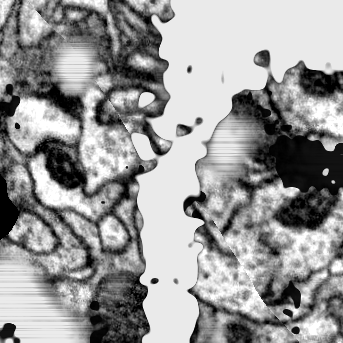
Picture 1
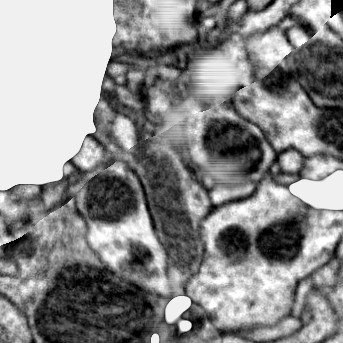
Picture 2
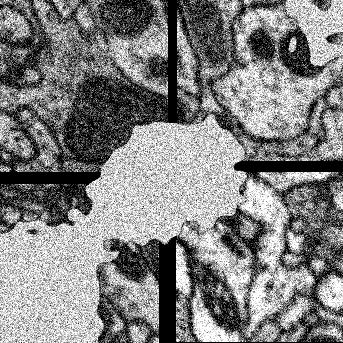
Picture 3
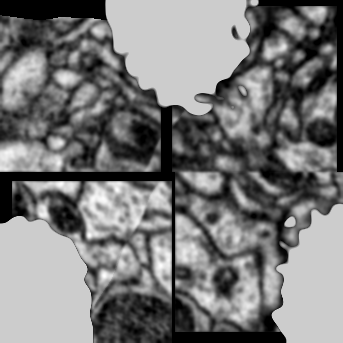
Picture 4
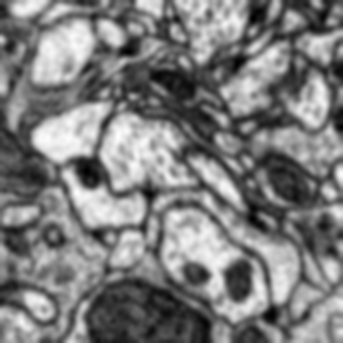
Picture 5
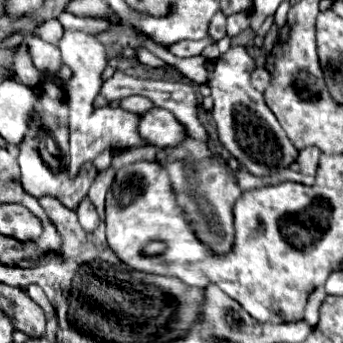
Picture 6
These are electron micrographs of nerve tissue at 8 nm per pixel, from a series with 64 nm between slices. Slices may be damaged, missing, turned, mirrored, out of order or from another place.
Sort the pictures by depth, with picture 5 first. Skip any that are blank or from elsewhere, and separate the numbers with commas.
5, 4, 1, 6, 3, 2

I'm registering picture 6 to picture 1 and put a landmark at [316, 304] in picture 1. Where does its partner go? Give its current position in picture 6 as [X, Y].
[313, 323]

